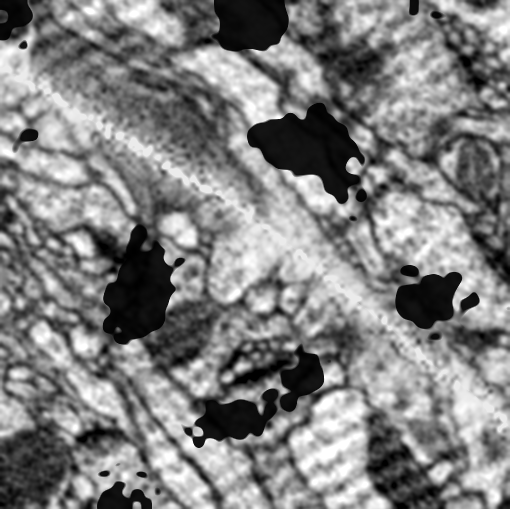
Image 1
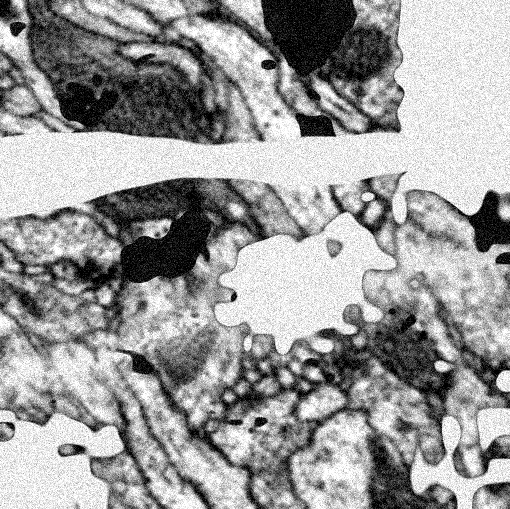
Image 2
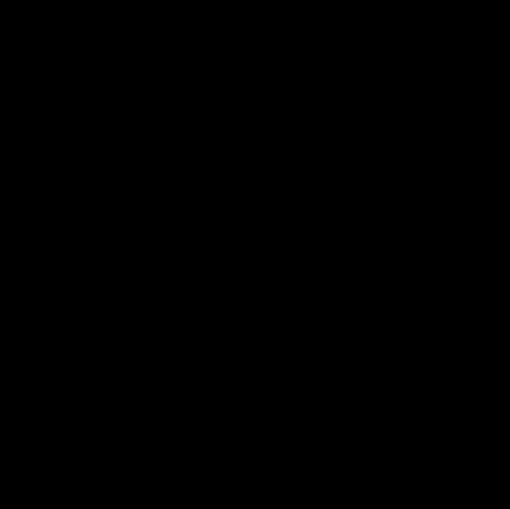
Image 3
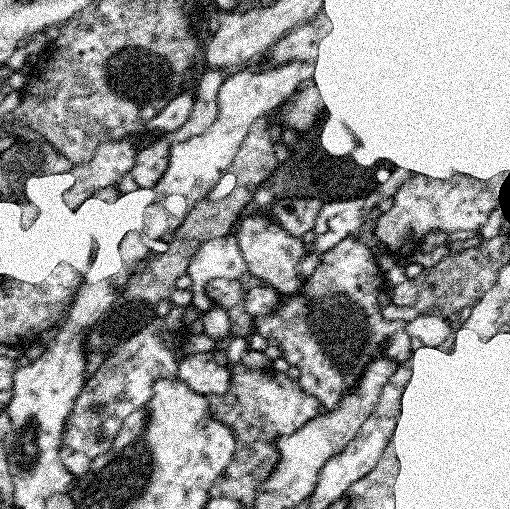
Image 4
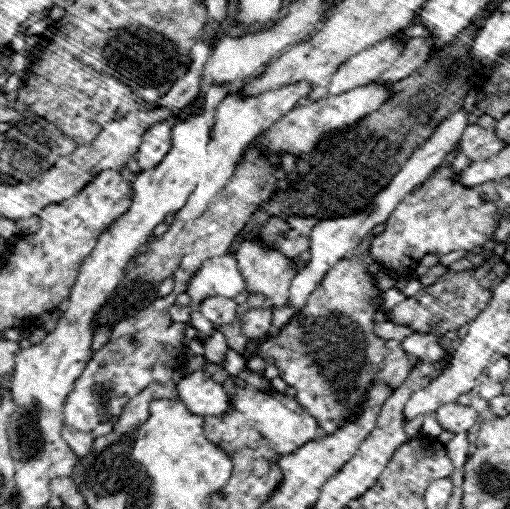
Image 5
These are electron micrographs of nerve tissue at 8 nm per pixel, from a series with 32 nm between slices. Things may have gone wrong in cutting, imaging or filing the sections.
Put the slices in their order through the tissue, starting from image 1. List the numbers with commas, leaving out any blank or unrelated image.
1, 2, 4, 5

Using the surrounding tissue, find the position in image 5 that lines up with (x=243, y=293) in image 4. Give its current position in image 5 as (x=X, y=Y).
(x=240, y=312)

